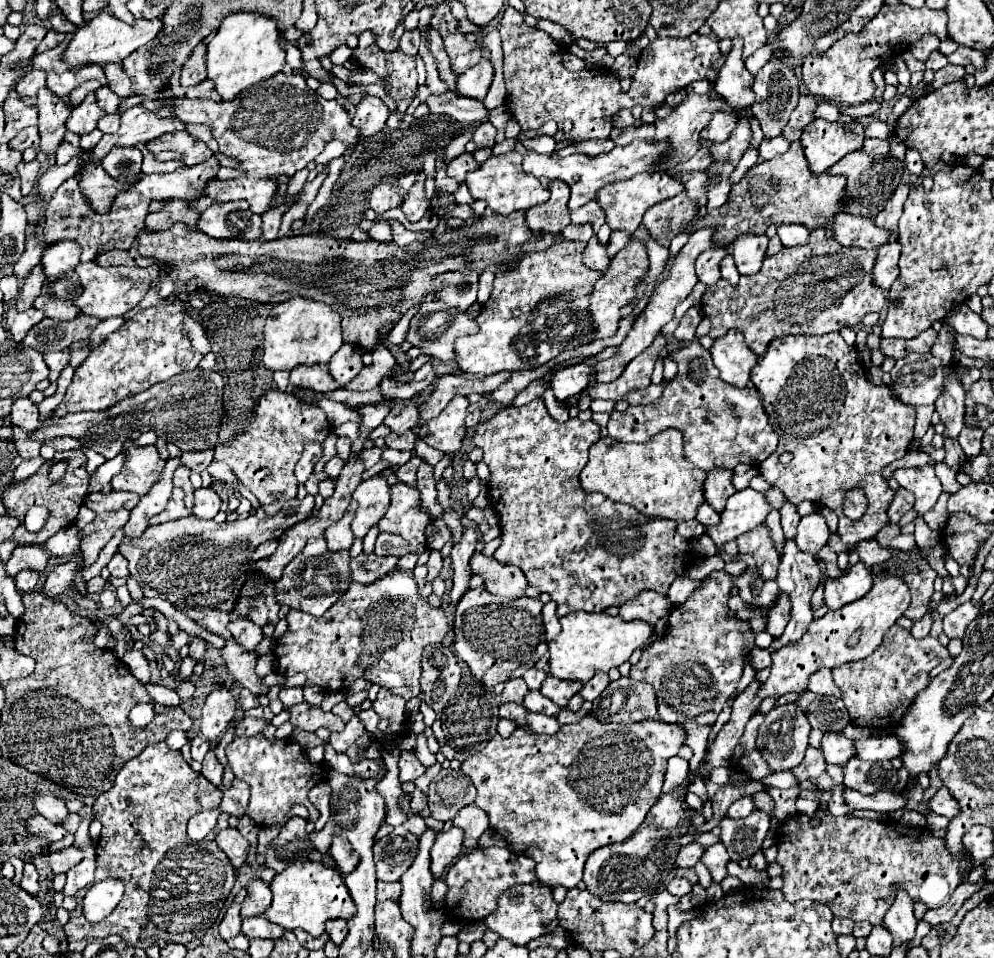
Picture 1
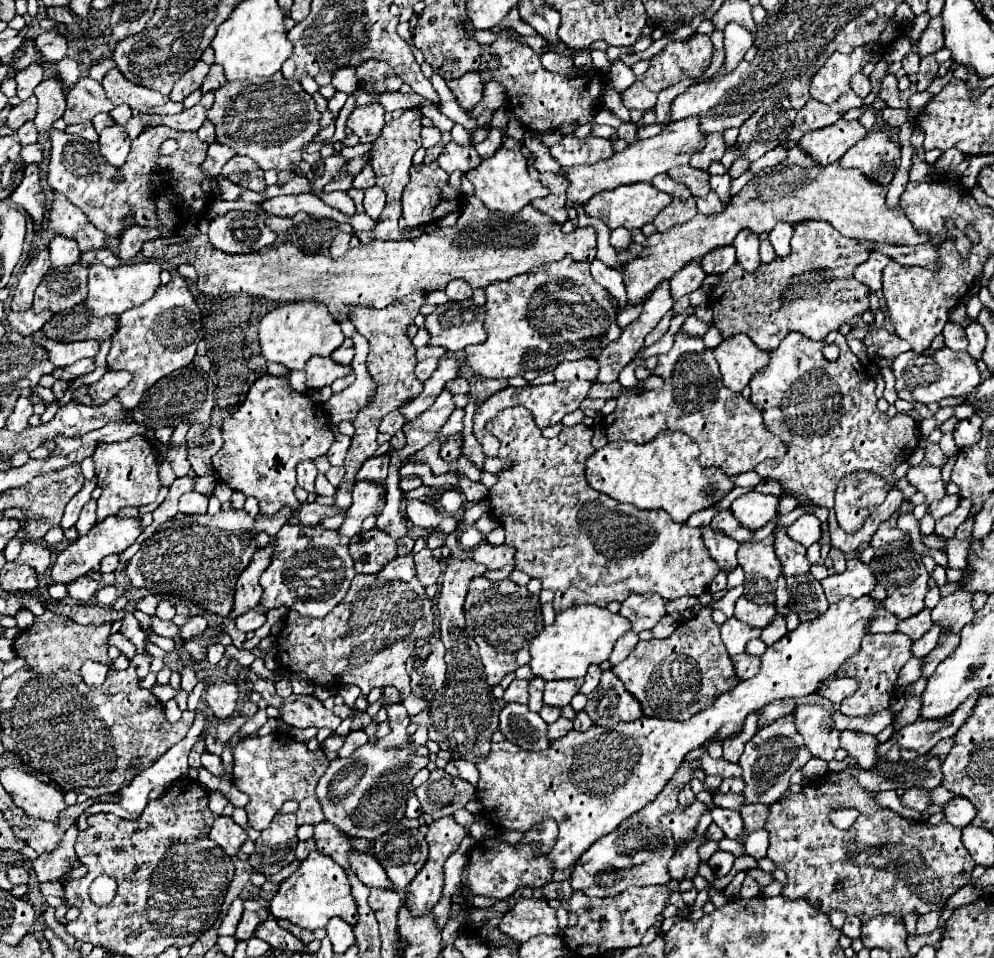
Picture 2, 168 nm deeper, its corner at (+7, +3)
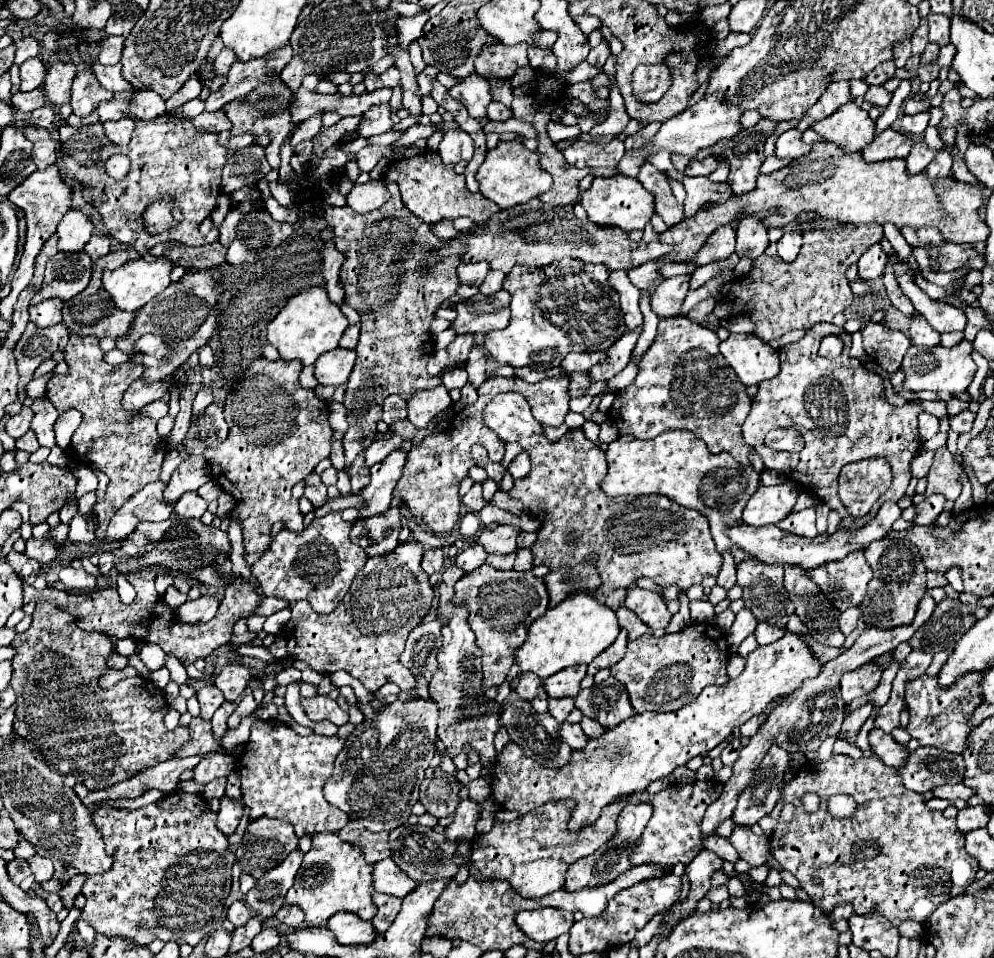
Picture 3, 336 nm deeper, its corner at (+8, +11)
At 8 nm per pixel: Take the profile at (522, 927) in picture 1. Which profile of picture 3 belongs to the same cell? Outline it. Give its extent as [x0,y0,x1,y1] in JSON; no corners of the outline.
[516,908,574,942]

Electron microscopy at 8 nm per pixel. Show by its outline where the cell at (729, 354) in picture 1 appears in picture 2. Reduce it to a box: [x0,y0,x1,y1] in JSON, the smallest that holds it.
[713,334,769,392]

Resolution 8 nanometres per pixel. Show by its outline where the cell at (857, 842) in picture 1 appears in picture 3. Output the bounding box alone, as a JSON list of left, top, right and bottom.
[770,754,978,926]

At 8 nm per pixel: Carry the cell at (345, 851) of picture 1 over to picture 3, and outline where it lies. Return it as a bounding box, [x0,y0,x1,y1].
[372,858,418,898]

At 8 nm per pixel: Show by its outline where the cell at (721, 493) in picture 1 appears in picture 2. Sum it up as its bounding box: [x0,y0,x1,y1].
[711,510,751,542]

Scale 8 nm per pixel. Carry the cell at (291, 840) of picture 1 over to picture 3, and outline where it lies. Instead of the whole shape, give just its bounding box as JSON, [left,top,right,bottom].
[234,816,298,878]

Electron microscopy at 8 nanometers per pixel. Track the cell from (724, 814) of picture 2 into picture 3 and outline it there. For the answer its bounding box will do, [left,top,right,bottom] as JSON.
[730,828,770,868]

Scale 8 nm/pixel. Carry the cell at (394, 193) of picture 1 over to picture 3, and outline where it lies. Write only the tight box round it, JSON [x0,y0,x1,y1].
[348,180,390,214]

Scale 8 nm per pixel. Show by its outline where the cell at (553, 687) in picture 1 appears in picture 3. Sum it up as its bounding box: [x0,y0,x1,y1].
[544,664,586,698]

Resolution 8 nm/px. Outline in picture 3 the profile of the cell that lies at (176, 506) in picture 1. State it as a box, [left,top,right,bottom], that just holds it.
[164,456,210,504]

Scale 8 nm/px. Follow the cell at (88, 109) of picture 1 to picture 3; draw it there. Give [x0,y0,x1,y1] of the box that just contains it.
[70,68,114,118]

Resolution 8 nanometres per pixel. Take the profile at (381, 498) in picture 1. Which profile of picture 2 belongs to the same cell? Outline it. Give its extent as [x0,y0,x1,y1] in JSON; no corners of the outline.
[357,454,389,486]

